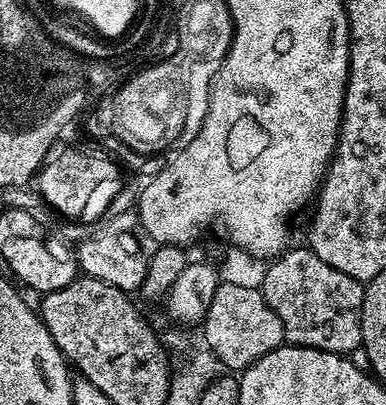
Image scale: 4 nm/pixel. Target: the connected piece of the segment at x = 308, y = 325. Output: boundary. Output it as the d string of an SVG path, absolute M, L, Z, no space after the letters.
M309 247L293 248L269 261L270 269L263 274L262 284L260 283L262 297L268 302L282 326L285 343L325 352L354 353L362 342L362 303L366 293L363 281L348 274L340 274L340 270L328 266L328 262L320 262L320 258L316 258L316 254L311 252Z

